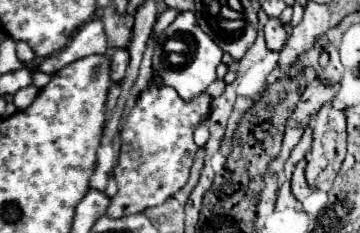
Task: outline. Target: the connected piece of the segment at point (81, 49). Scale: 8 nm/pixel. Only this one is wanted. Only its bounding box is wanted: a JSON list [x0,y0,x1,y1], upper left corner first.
[40,19,108,75]

